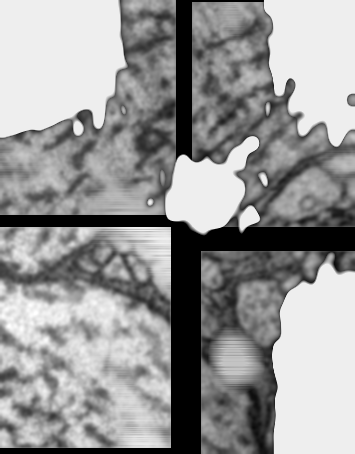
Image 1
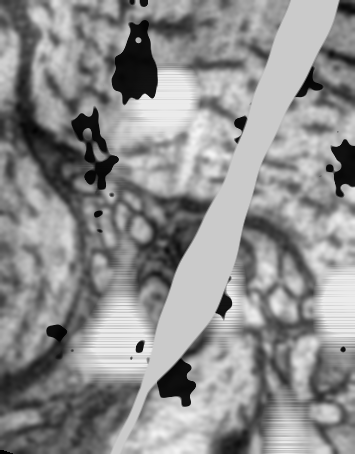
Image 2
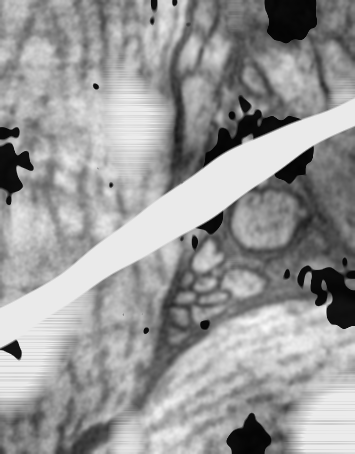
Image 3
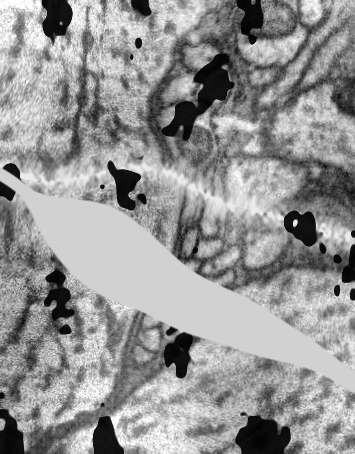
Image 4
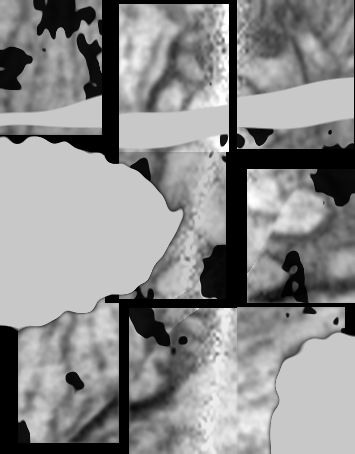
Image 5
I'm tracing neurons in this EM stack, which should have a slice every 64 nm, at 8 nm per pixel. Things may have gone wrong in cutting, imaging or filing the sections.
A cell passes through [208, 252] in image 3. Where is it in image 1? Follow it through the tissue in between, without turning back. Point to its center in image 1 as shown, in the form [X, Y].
[209, 274]

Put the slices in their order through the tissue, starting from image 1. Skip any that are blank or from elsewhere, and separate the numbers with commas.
1, 3, 5, 4, 2

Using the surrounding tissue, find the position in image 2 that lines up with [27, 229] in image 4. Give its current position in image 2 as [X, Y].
[220, 60]

